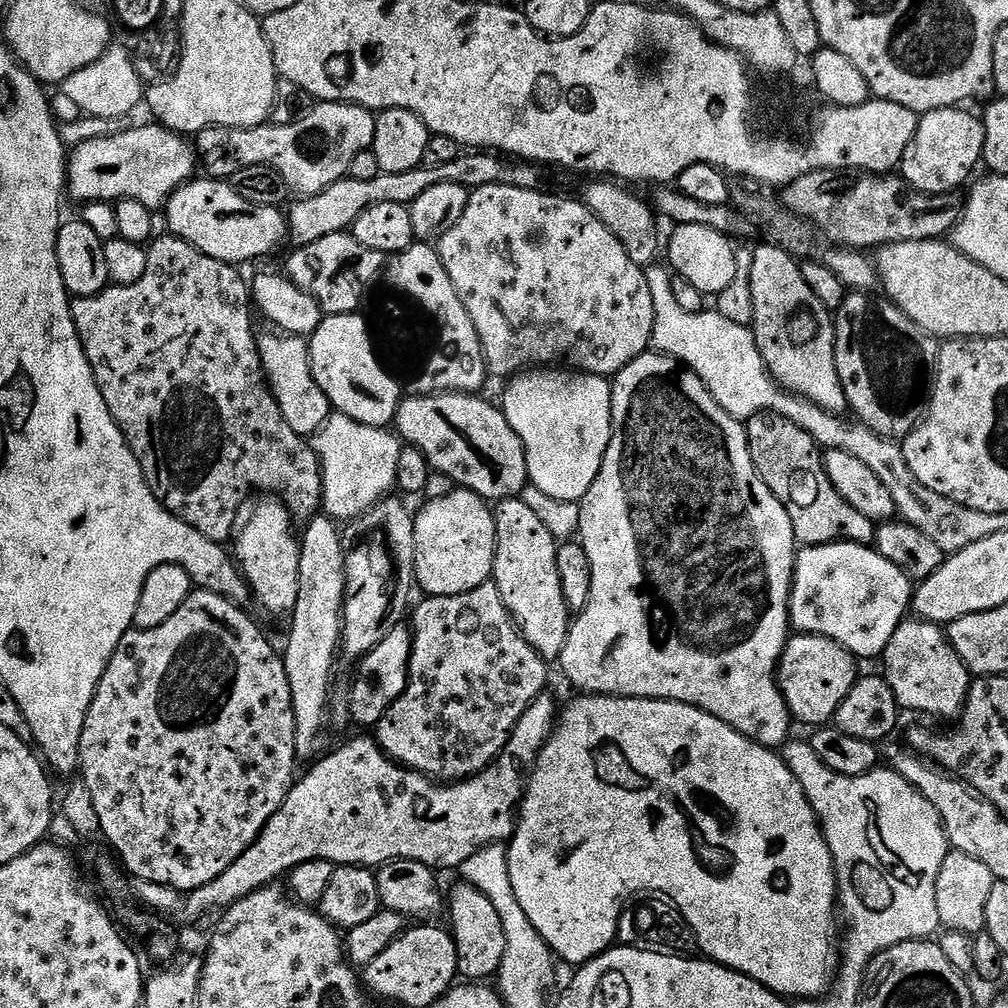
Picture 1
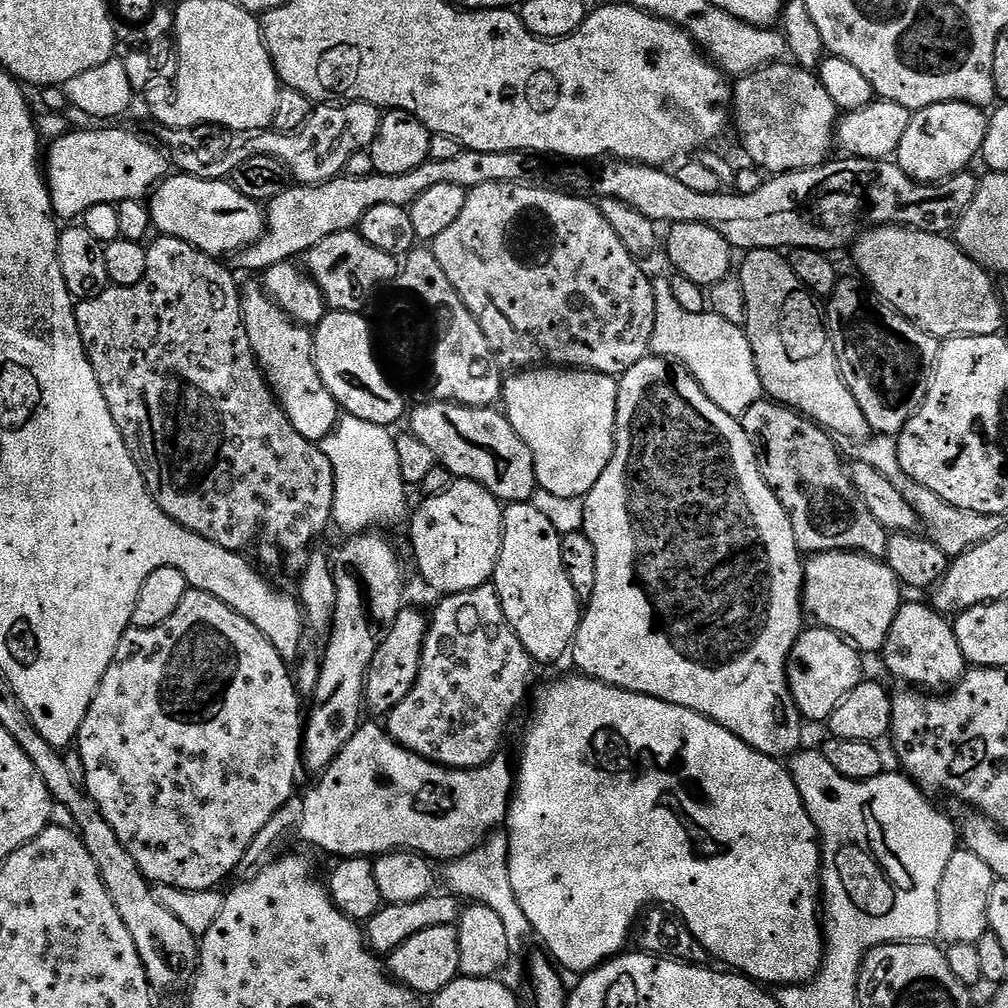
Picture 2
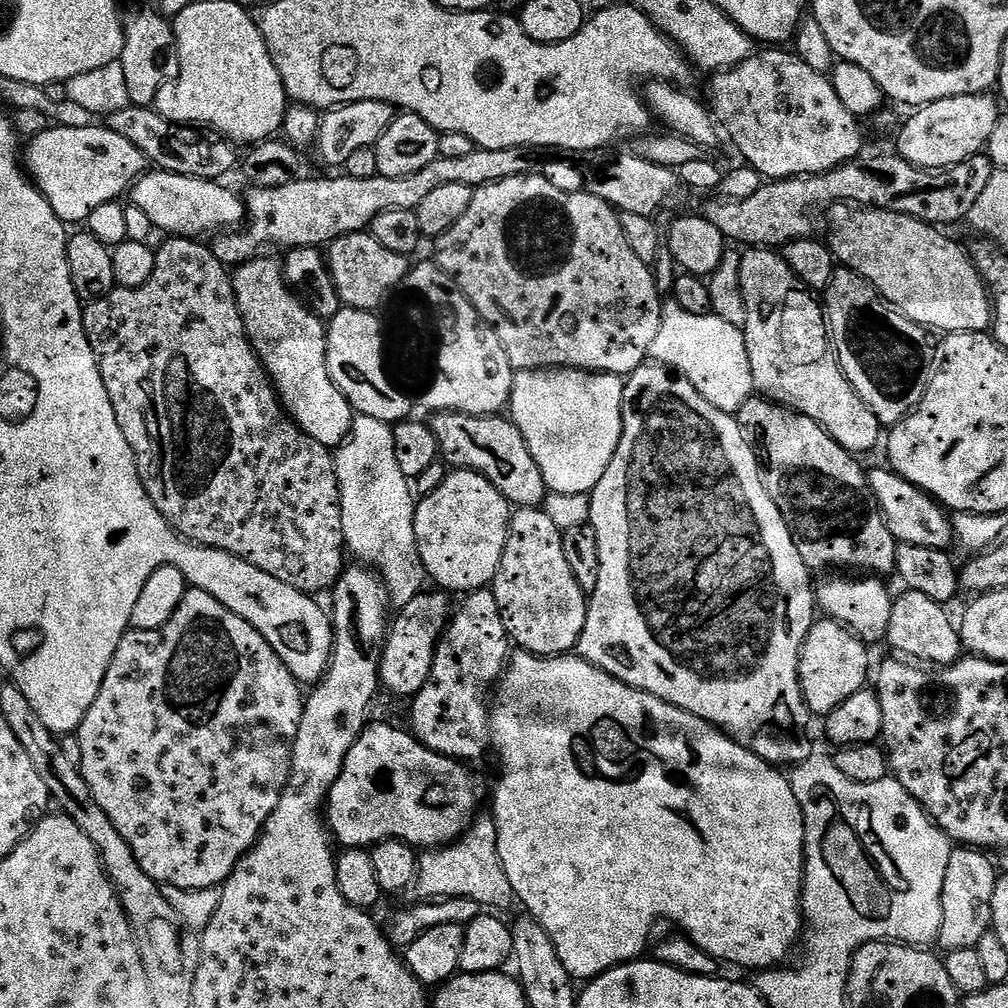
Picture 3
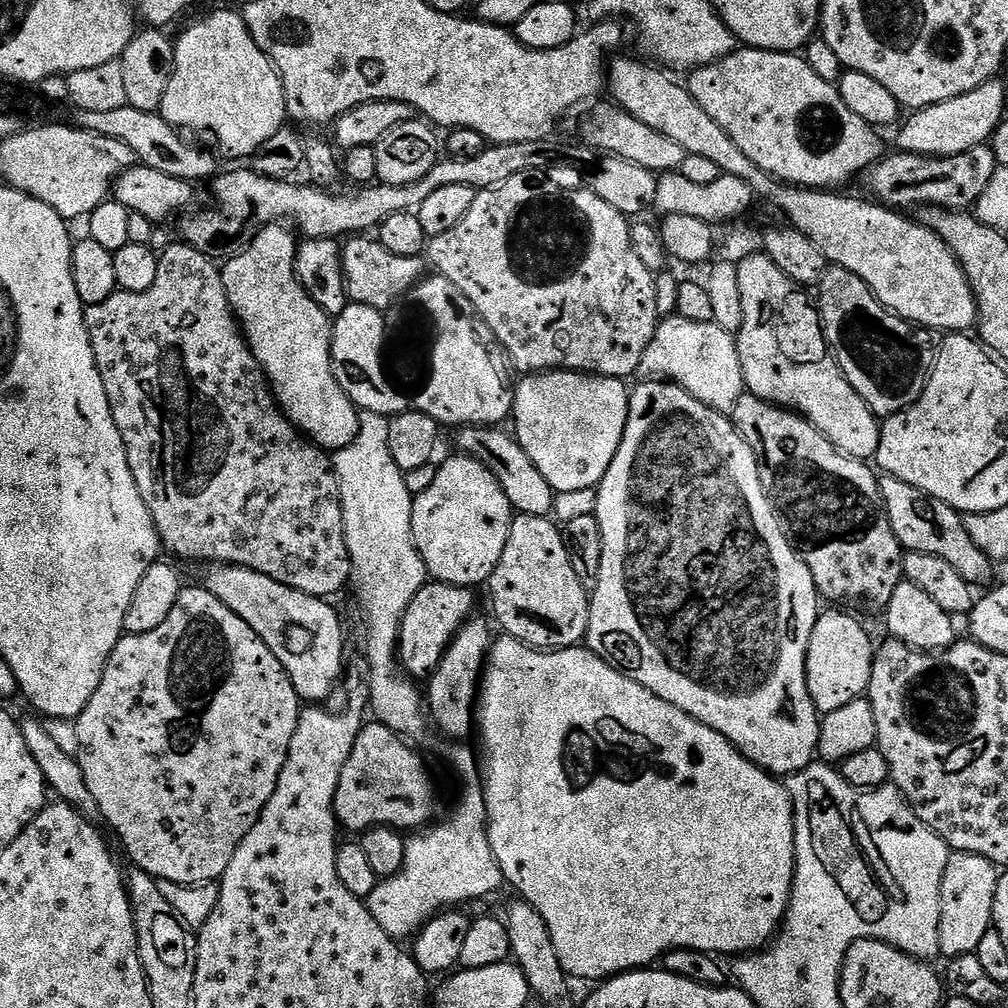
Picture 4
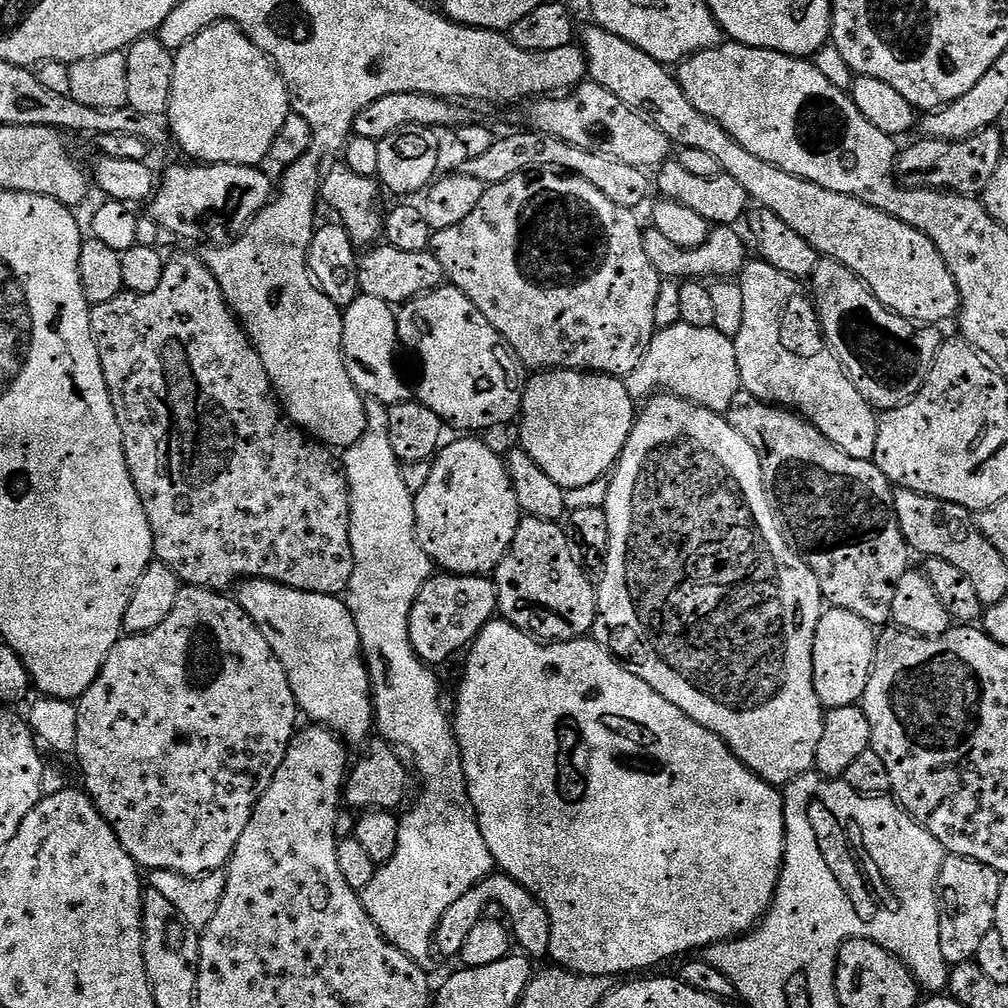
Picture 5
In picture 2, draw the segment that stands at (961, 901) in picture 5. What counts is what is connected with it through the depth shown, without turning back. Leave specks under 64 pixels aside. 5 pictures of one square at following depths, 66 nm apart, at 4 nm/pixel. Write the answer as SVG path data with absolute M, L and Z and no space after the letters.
M963 846L957 847L950 862L946 862L946 874L942 874L942 886L938 890L938 936L944 939L945 945L958 942L976 945L982 934L990 931L990 894L997 879L990 866L978 858L978 854Z

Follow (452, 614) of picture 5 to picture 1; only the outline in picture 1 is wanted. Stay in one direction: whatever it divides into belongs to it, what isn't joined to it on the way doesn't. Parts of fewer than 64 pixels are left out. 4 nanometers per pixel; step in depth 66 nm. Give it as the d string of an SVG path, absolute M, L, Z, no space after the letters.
M407 623L394 626L370 654L363 656L355 665L356 677L352 680L352 694L348 702L348 712L352 720L360 728L375 729L376 725L398 702L398 698L406 690L408 685L408 671L410 670L410 658L412 657L412 629Z

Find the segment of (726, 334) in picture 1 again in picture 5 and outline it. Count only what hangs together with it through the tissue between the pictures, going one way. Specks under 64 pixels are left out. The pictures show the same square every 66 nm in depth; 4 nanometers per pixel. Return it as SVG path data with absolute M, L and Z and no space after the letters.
M675 324L662 328L652 337L642 362L626 377L633 401L644 402L661 392L681 396L699 408L727 413L730 402L741 391L736 346L733 337L722 335L717 328L699 328Z

